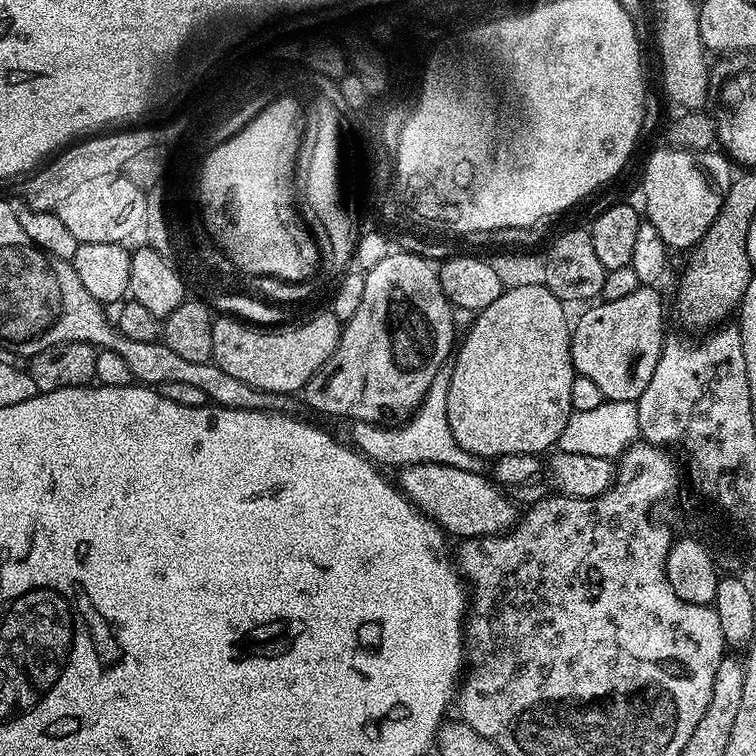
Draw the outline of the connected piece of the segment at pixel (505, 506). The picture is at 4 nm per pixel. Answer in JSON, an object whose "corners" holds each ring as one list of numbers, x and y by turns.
{"corners":[[405,464,399,469,398,488,424,512,432,515,436,524,459,538,494,536,511,529,518,519,512,505,513,497,499,489,487,475,442,464]]}

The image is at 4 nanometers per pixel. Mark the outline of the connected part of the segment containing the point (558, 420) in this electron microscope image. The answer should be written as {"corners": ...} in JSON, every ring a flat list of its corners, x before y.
{"corners":[[543,283,520,284,517,288,501,291,500,296,490,306,480,309,476,320,472,324,472,329,468,333,463,333,458,347,454,352,454,363,452,367,452,377,449,386,448,418,450,430,456,439,458,446,462,450,468,451,474,456,481,458,499,458,501,456,530,456,533,454,547,453,559,441,562,430,566,430,566,422,573,414,572,403,570,402,570,382,574,375,572,366,572,328,568,316,564,313,565,305,560,297,554,295,550,289,545,288]]}

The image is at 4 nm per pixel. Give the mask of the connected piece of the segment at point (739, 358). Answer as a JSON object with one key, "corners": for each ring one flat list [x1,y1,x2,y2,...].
{"corners":[[732,326,719,327,716,331,708,336,705,340,700,340,688,352,688,360,684,357,684,348,678,341,669,339,665,343,664,350,660,354,660,361,658,366,654,366,654,374,650,378,650,386,646,386,646,390,642,390,640,399,636,401,636,409,638,410,638,426,640,427,640,436,645,441,649,440,651,436,656,438,656,445,662,446,662,438,670,438,670,446,674,446,674,438,676,434,680,434,680,428,684,424,682,418,686,418,692,408,700,408,696,410,696,414,700,414,700,424,704,426,704,430,696,430,702,434,708,434,710,430,710,422,714,420,714,412,720,410,720,414,726,414,726,422,722,420,722,430,730,428,730,434,718,434,720,440,722,436,726,440,730,440,732,450,736,450,738,454,743,454,747,457,750,448,746,441,744,441,744,400,746,401,746,385,748,382,748,375,746,374,746,358,742,354,742,338,740,337,739,327]]}

